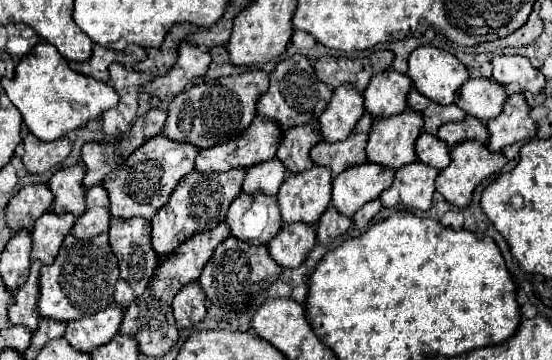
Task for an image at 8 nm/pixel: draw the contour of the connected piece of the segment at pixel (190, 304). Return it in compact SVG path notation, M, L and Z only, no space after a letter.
M199 282L185 284L185 288L181 288L181 292L177 292L173 300L173 312L175 312L177 326L183 330L183 328L189 328L201 322L207 312L205 302L207 302L207 296L203 288L199 286Z

